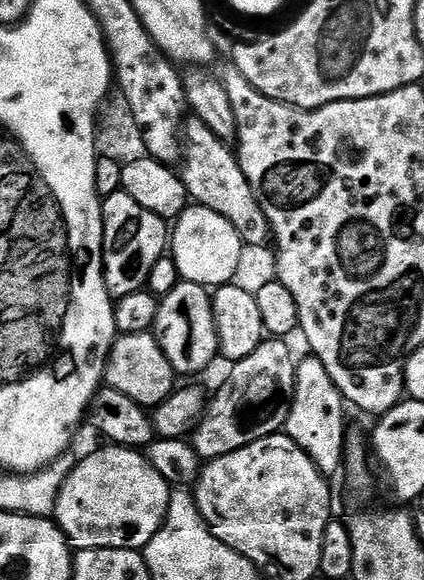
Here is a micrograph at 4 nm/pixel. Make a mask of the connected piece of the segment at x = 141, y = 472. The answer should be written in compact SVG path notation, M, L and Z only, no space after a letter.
M105 446L109 448L101 448L98 452L90 454L86 460L81 460L73 468L73 473L65 480L65 485L60 485L57 494L57 506L55 509L55 522L60 525L61 531L69 537L70 541L77 542L77 540L85 540L81 542L93 542L96 536L109 536L108 543L113 546L129 545L138 550L144 549L145 545L151 542L154 534L160 530L165 521L165 515L169 509L169 497L171 495L170 481L159 472L149 461L148 455L142 454L138 449L130 448L128 446Z

